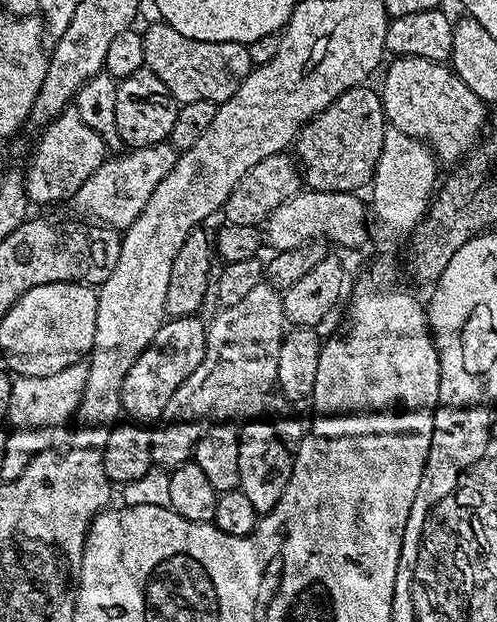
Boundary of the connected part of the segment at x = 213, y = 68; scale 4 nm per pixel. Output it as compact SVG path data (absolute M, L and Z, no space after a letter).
M157 23L143 30L144 63L147 69L170 91L178 103L194 103L198 99L222 102L230 99L238 87L252 74L253 64L247 45L237 41L199 41L178 35L174 27Z

